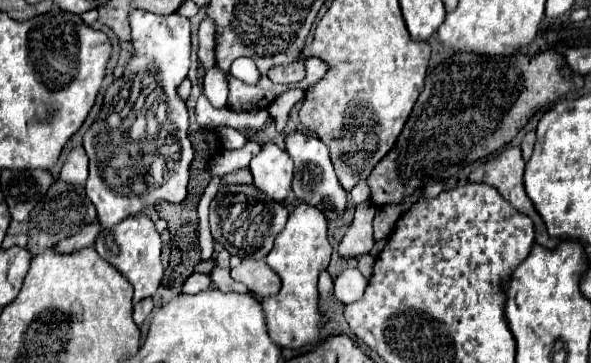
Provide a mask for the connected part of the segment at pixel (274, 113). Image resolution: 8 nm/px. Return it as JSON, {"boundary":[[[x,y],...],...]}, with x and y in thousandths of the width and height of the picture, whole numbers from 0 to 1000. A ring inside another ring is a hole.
{"boundary":[[[491,245],[491,251],[481,251],[481,262],[474,262],[470,273],[464,273],[464,284],[453,295],[453,311],[467,344],[467,361],[481,361],[484,339],[487,339],[487,311],[491,300],[514,267],[514,251],[511,245]]]}

